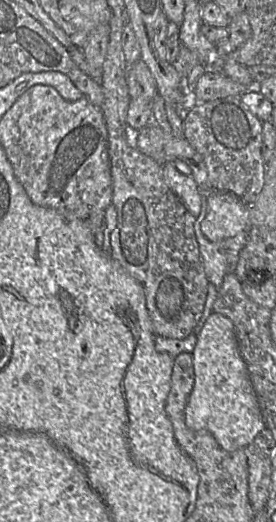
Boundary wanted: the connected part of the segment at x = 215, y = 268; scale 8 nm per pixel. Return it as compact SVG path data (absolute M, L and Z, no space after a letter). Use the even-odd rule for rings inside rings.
M200 222L195 224L195 235L199 245L202 264L205 274L211 285L218 290L225 277L235 272L240 253L250 239L251 230L218 242L208 240L200 230Z

